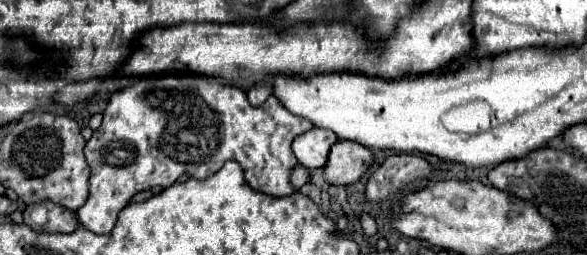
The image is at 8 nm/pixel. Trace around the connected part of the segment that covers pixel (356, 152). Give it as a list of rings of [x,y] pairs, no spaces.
[[[337,141],[331,147],[329,161],[325,165],[325,179],[333,185],[357,183],[363,173],[373,165],[375,155],[371,149],[357,145],[355,141]]]

